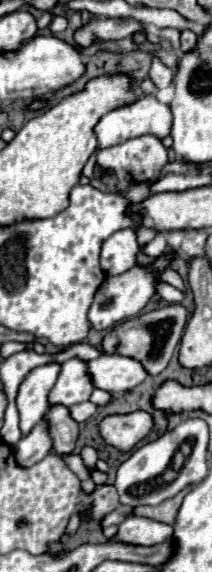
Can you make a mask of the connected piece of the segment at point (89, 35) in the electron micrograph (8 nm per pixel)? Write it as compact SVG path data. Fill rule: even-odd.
M96 18L74 32L74 44L88 48L94 42L116 42L136 32L142 32L142 28L132 18Z

